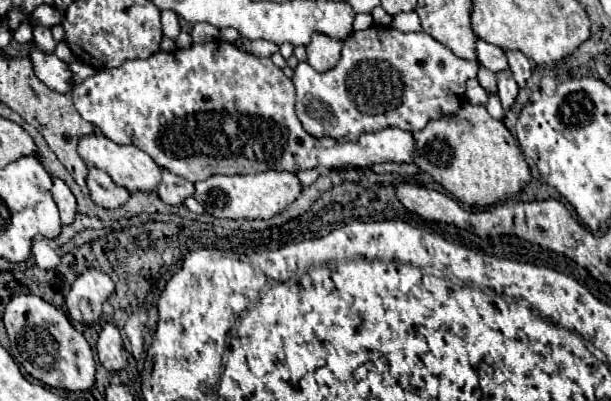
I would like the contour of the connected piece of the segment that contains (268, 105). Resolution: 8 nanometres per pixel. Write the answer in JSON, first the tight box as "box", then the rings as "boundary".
{"box":[71,40,415,182],"boundary":[[[215,40],[179,48],[179,52],[155,52],[147,60],[127,60],[119,68],[97,70],[91,78],[71,90],[73,104],[83,120],[95,124],[115,144],[135,144],[161,168],[199,182],[211,174],[251,174],[265,170],[347,170],[367,168],[379,162],[411,162],[415,156],[411,132],[387,128],[373,134],[359,134],[355,142],[337,138],[313,138],[301,128],[295,116],[295,86],[269,58],[253,56],[231,42]]]}

